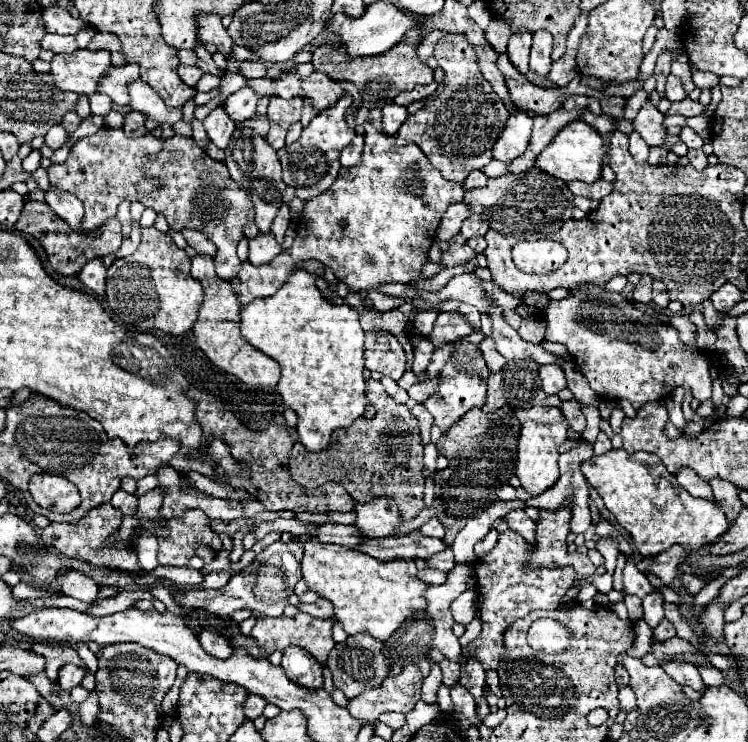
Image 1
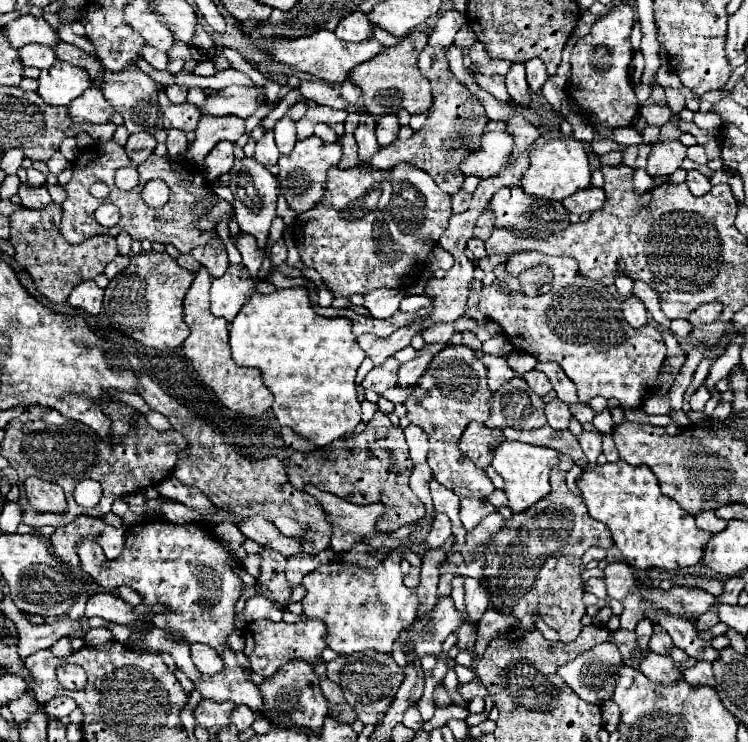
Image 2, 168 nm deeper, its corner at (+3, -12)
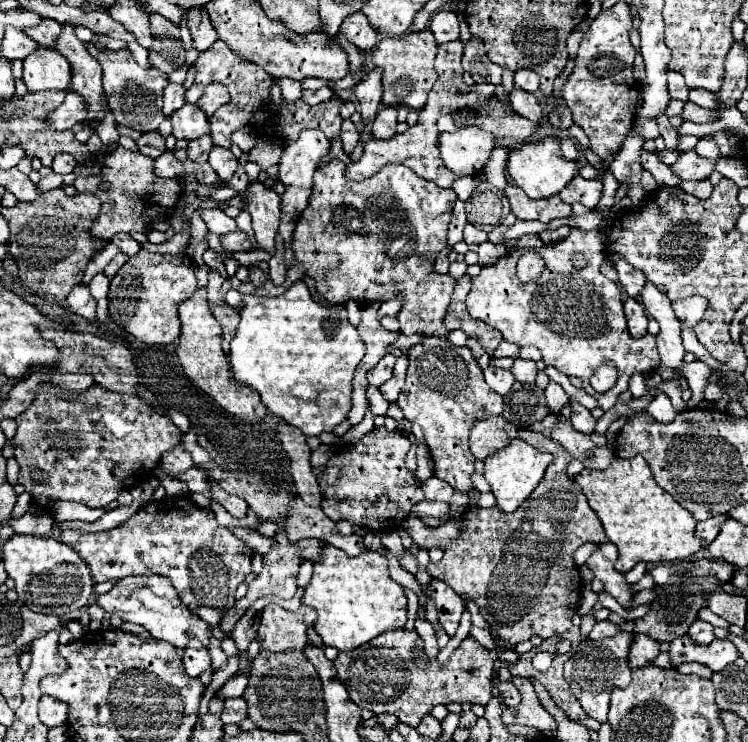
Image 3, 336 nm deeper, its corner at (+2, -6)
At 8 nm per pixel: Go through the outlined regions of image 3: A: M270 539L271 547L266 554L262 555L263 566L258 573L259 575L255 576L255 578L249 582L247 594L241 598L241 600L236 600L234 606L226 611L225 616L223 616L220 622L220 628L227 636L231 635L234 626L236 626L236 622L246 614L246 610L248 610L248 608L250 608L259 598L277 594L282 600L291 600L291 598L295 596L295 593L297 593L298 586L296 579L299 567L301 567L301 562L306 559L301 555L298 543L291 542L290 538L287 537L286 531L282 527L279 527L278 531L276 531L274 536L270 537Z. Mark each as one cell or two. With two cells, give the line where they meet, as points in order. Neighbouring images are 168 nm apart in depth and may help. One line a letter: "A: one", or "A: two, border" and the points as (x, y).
A: one

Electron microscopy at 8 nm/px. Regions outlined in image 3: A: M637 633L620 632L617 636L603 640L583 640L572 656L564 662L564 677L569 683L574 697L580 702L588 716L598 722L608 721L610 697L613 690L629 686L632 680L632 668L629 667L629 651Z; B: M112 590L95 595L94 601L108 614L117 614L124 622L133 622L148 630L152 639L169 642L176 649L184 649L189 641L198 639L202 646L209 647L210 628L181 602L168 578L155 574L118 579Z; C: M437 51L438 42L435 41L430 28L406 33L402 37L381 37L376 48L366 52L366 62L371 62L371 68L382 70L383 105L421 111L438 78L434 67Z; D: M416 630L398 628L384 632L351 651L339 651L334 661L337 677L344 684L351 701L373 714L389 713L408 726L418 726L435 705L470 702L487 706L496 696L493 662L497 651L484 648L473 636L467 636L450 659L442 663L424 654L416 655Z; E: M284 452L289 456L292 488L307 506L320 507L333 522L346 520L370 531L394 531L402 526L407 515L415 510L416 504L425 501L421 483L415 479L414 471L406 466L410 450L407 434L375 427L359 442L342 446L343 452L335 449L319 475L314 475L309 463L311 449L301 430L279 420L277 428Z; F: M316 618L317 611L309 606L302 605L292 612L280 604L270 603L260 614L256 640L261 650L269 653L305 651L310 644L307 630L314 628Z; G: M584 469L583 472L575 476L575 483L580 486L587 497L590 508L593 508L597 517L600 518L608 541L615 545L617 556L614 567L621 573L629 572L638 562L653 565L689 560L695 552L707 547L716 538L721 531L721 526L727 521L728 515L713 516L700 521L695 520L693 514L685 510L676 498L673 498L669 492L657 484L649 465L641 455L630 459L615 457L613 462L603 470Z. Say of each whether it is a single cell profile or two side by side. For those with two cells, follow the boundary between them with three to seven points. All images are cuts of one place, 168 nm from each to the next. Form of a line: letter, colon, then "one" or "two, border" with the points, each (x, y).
A: one
B: one
C: one
D: one
E: two, border (316, 475), (318, 486), (323, 495), (320, 507)
F: one
G: two, border (697, 521), (695, 533), (701, 539), (704, 546)

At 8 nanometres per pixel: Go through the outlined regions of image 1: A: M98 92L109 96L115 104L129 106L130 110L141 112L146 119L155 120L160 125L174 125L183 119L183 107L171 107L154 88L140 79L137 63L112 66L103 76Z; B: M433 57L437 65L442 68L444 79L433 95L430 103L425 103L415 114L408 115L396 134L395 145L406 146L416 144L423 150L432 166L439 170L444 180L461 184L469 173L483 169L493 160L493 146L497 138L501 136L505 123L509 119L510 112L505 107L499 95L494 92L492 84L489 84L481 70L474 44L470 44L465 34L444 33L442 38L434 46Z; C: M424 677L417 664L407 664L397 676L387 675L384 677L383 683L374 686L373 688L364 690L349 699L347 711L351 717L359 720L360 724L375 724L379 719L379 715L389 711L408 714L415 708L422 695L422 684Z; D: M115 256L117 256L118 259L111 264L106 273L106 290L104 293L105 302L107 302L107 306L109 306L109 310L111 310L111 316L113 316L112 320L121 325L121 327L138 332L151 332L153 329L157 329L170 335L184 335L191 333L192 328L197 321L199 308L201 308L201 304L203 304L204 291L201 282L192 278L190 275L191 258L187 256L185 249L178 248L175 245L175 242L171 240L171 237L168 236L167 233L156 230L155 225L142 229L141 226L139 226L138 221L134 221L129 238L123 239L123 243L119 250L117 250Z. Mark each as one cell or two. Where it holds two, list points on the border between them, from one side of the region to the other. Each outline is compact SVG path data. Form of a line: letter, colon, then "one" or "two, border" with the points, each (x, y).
A: two, border (140, 79), (135, 79), (129, 85), (128, 105)
B: one
C: one
D: two, border (142, 229), (140, 231), (140, 244), (138, 247), (132, 253), (118, 259)

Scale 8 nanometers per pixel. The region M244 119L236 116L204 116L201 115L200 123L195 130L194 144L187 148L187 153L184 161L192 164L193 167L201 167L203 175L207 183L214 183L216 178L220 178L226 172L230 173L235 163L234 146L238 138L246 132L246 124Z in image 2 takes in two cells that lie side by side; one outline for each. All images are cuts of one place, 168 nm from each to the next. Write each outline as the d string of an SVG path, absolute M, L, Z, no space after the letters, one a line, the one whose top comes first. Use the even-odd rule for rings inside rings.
M201 115L200 123L195 130L194 144L187 148L184 161L193 167L203 167L204 160L216 144L222 141L235 143L244 132L246 124L244 119L236 116L204 116Z
M222 141L208 153L203 163L203 175L207 183L214 183L216 178L220 178L226 172L230 173L235 163L234 146L232 143Z

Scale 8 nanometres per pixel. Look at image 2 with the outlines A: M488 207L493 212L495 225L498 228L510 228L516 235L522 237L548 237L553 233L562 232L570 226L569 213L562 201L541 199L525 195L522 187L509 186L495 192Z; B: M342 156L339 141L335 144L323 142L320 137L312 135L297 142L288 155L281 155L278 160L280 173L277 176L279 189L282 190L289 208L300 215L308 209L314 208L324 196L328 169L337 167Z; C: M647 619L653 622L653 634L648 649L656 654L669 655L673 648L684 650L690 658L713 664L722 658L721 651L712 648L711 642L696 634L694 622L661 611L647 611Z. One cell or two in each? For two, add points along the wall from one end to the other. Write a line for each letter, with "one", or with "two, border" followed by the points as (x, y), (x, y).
A: one
B: one
C: two, border (653, 623), (658, 622), (664, 628), (675, 646)

